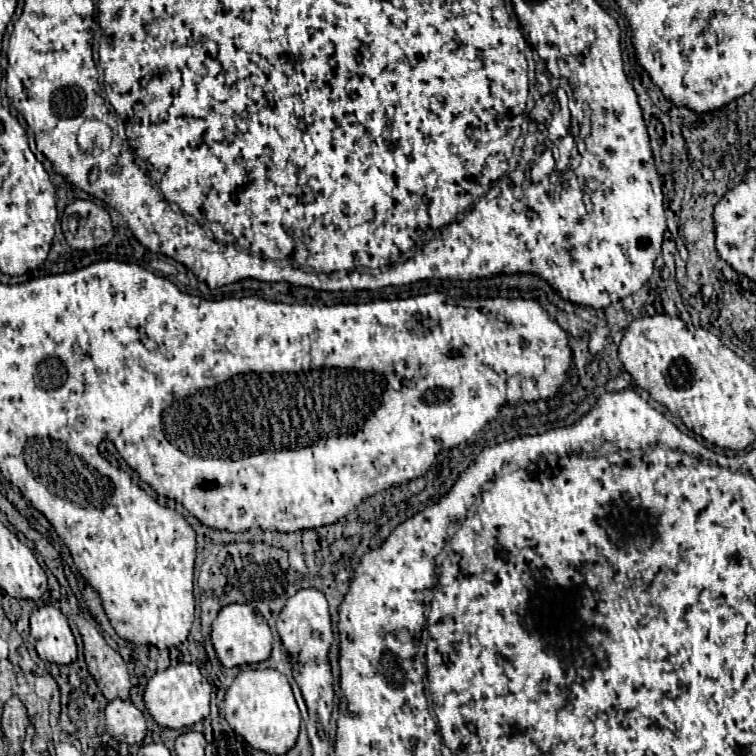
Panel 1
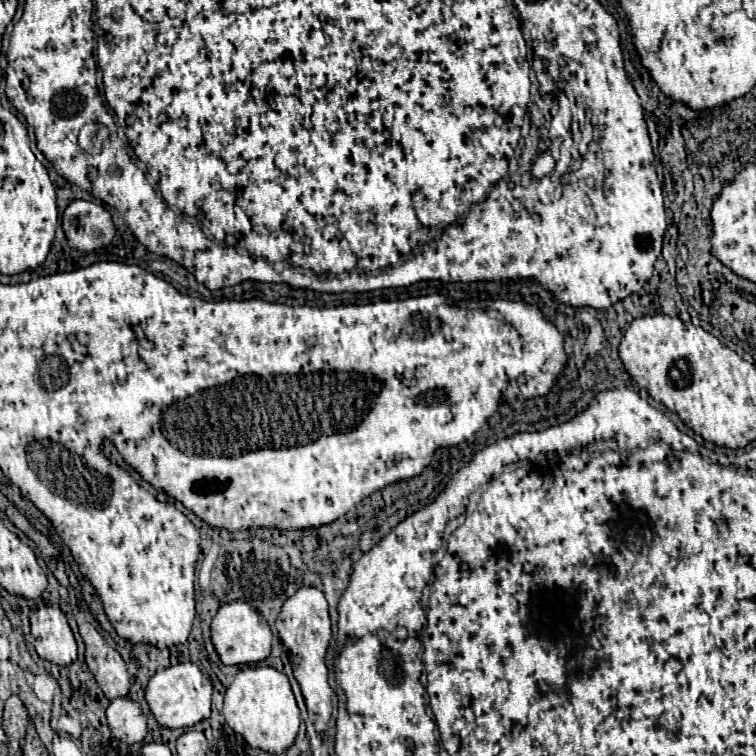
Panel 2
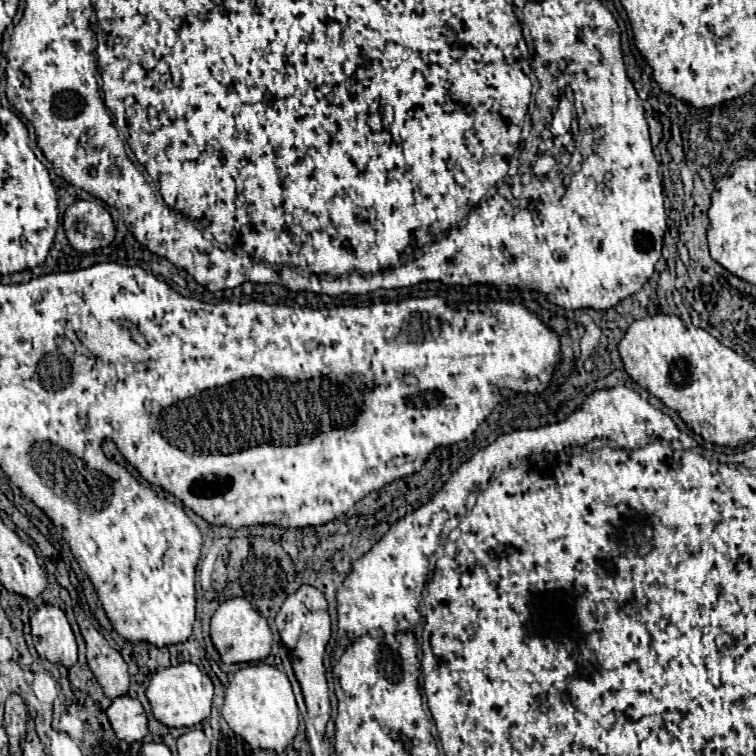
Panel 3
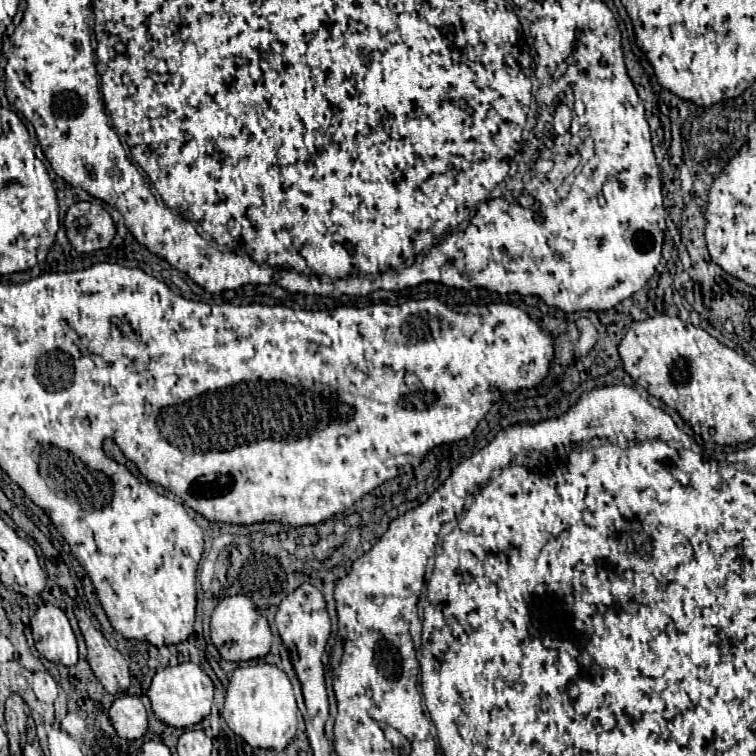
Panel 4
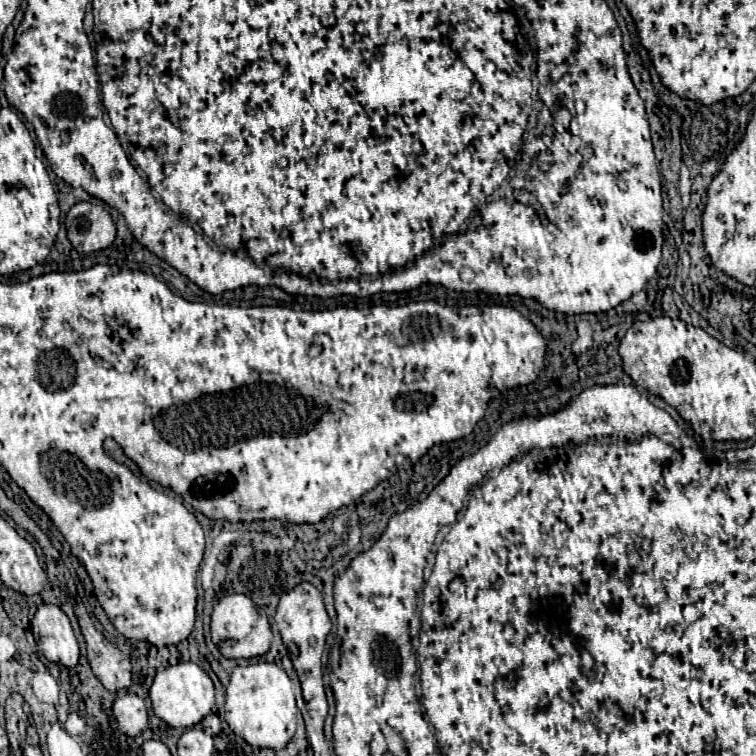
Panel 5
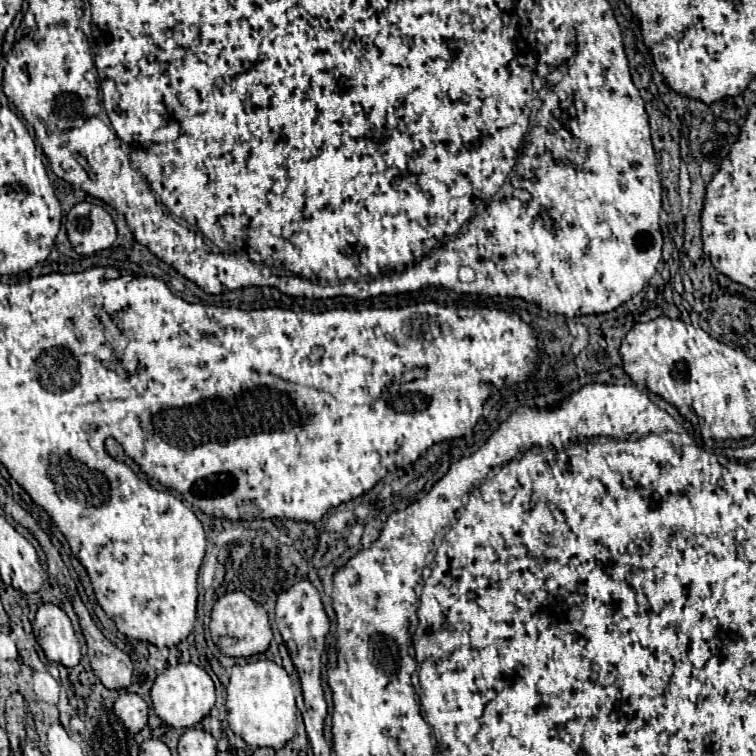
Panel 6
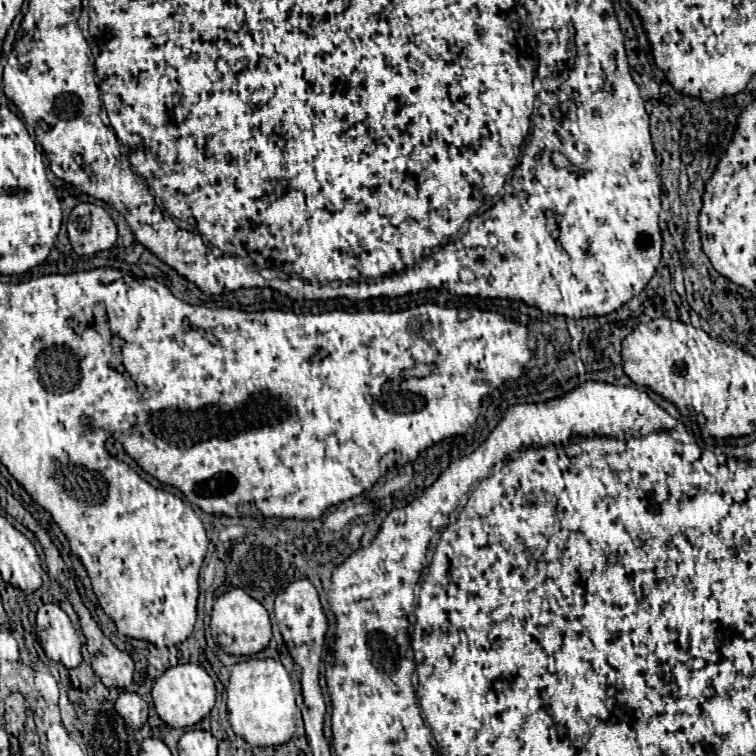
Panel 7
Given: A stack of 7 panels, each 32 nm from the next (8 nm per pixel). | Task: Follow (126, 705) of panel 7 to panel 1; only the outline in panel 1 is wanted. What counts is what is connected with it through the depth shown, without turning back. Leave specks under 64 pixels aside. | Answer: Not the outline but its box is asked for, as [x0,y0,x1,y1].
[106,700,146,744]

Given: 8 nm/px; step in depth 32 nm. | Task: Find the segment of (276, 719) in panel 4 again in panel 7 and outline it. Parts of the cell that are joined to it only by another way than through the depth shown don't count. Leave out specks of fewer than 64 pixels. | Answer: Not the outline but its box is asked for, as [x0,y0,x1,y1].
[228,658,296,746]

